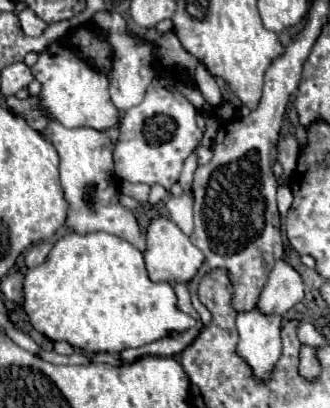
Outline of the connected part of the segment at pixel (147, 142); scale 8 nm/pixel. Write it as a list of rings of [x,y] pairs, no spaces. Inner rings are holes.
[[[155,78],[145,92],[145,100],[121,116],[119,140],[113,152],[115,174],[131,184],[159,184],[171,190],[179,180],[183,162],[195,152],[203,138],[203,130],[197,126],[195,116],[197,110],[177,92],[171,78]]]

